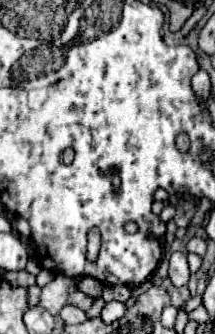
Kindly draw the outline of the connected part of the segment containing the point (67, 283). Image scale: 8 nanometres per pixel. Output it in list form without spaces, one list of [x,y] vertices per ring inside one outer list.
[[[58,274],[50,284],[46,284],[42,288],[42,296],[40,296],[40,304],[50,310],[50,314],[58,314],[66,304],[68,304],[68,288],[74,286],[74,280],[68,278],[68,276],[62,276]]]

